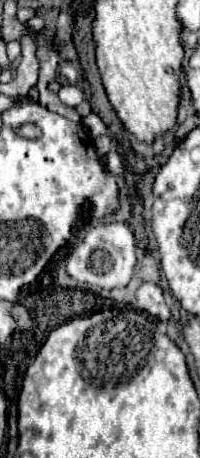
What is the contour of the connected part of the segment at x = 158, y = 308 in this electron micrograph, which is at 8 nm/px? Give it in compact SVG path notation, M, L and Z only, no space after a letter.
M142 283L140 285L140 289L136 291L136 307L160 321L170 319L170 309L166 305L160 285L156 285L156 283Z

